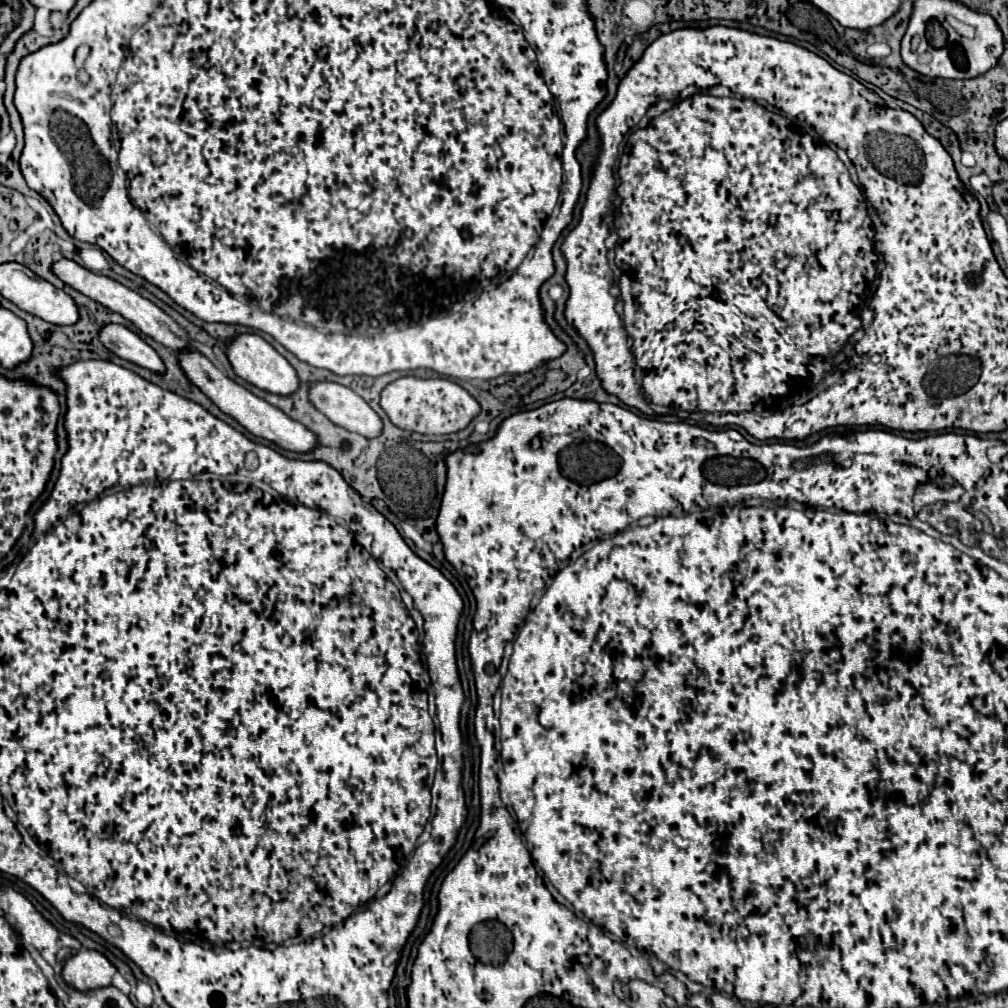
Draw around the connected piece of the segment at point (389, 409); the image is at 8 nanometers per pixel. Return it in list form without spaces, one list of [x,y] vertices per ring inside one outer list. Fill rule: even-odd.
[[[402,376],[390,382],[380,394],[380,406],[394,426],[420,434],[458,432],[466,428],[468,422],[480,412],[480,404],[456,382],[446,378],[416,378],[416,376]]]

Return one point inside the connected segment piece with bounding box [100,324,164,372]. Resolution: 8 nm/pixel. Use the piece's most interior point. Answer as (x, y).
(117, 338)

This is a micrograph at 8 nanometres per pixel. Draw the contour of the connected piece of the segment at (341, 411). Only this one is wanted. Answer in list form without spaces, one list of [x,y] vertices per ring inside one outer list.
[[[326,380],[310,382],[308,398],[314,408],[350,432],[358,432],[366,438],[374,438],[382,432],[378,414],[356,392],[342,384]]]

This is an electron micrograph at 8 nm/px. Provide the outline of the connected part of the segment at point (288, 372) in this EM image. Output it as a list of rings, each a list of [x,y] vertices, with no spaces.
[[[238,334],[224,344],[224,350],[226,350],[226,356],[232,364],[234,374],[238,374],[242,380],[254,384],[256,388],[266,390],[266,392],[274,392],[274,394],[282,394],[282,396],[288,396],[298,388],[296,370],[262,336],[258,336],[258,334]]]

